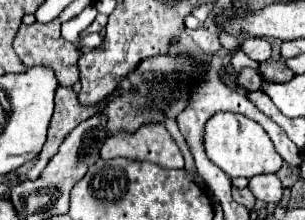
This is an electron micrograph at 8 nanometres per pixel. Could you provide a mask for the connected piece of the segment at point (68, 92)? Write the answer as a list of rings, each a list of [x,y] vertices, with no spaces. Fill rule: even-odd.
[[[57,88],[57,94],[55,94],[55,114],[53,114],[53,120],[51,120],[51,126],[49,126],[49,134],[47,134],[47,142],[41,150],[41,156],[39,156],[39,162],[29,170],[27,178],[29,180],[35,180],[43,170],[45,166],[49,164],[49,160],[57,154],[57,148],[61,146],[61,142],[65,140],[65,136],[77,126],[81,124],[83,120],[87,120],[93,112],[101,110],[103,102],[97,104],[97,106],[81,106],[75,92],[71,88]]]

